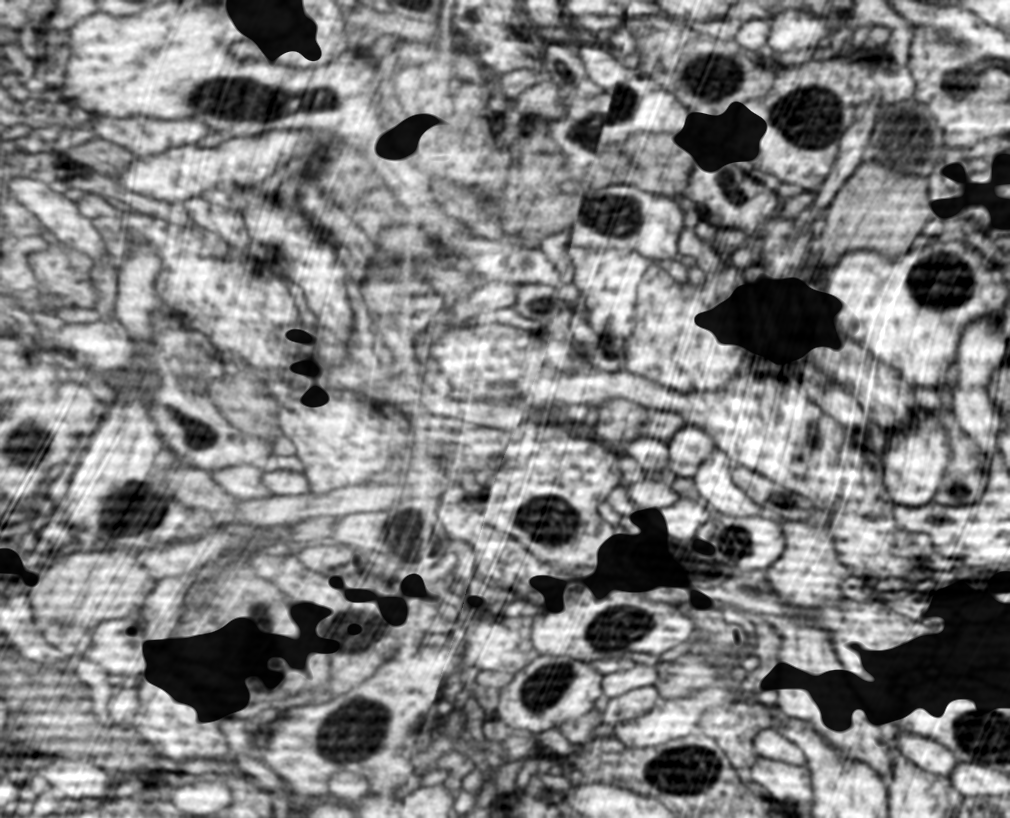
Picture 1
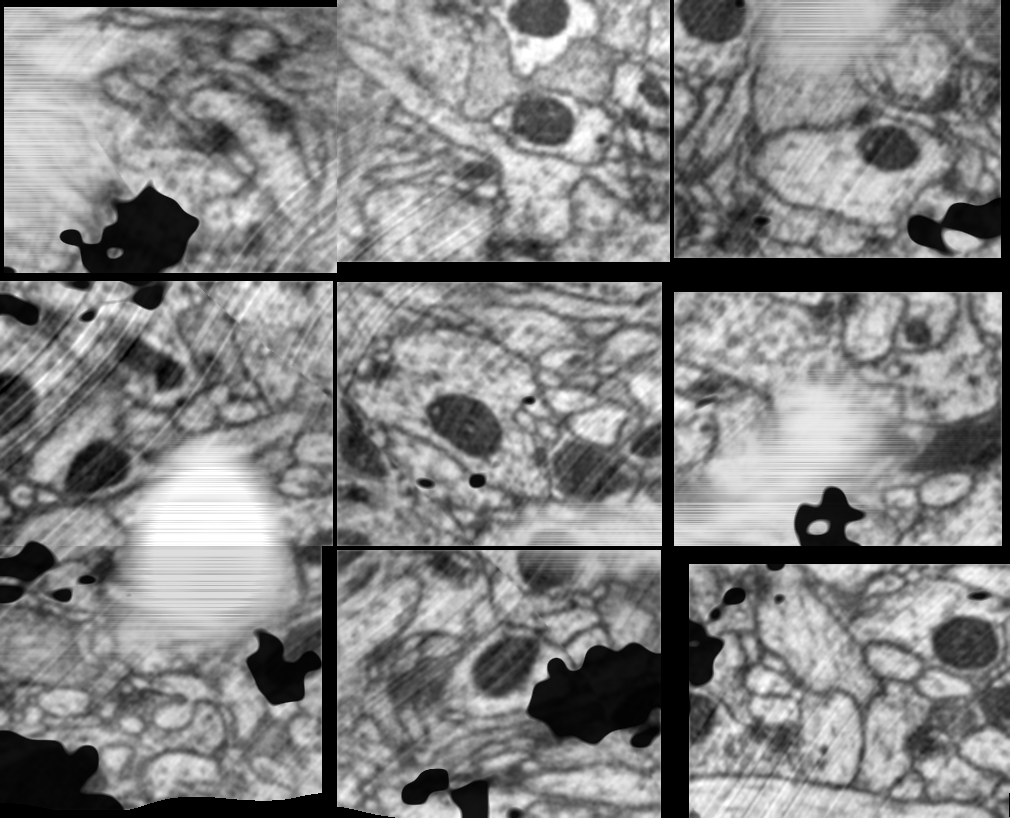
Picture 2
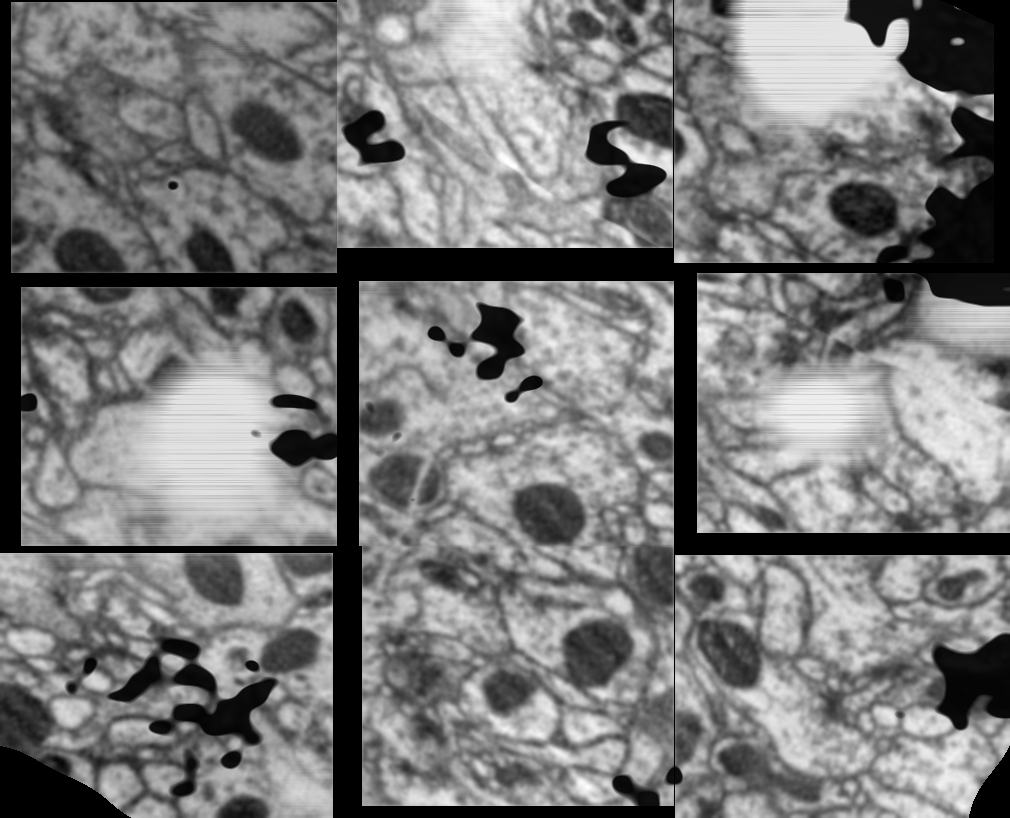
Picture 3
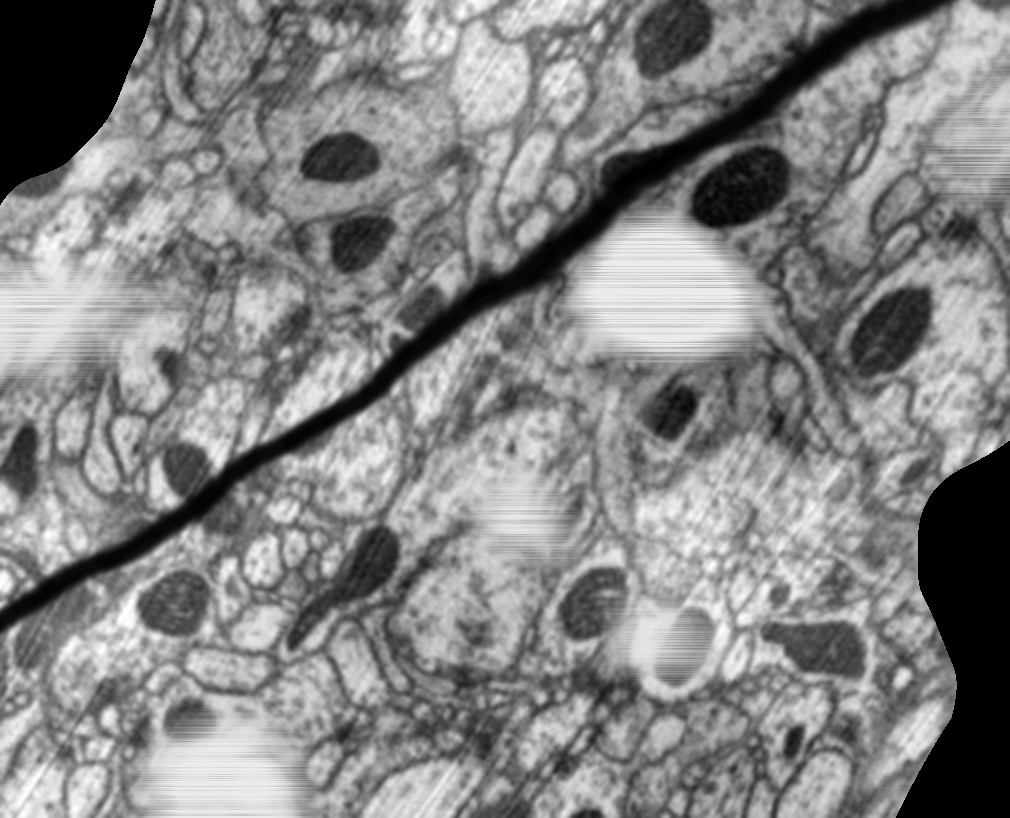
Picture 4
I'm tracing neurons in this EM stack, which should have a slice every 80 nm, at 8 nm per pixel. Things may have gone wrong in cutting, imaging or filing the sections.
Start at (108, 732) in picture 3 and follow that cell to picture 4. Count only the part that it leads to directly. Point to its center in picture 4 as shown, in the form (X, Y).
(193, 15)

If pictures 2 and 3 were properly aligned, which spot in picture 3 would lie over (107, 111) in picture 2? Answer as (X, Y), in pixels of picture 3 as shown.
(303, 103)

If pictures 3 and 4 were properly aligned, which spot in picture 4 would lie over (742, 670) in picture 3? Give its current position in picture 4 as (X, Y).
(155, 609)

